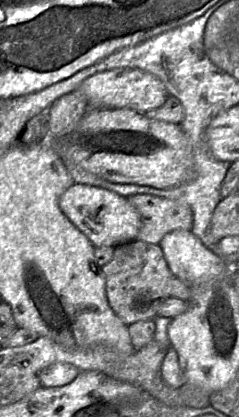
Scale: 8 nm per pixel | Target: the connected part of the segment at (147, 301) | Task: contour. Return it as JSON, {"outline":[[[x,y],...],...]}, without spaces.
{"outline":[[[134,240],[119,245],[114,248],[112,260],[101,269],[108,303],[127,326],[157,317],[159,303],[168,297],[168,281],[173,277],[158,244]]]}

